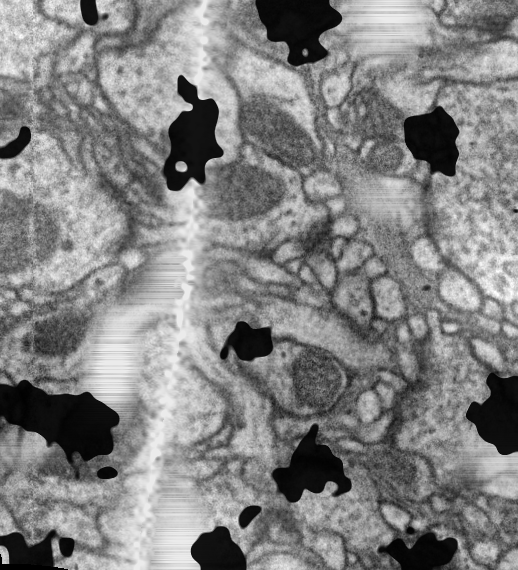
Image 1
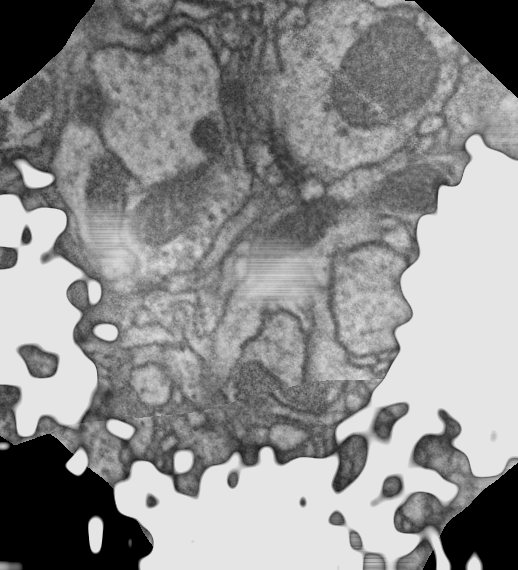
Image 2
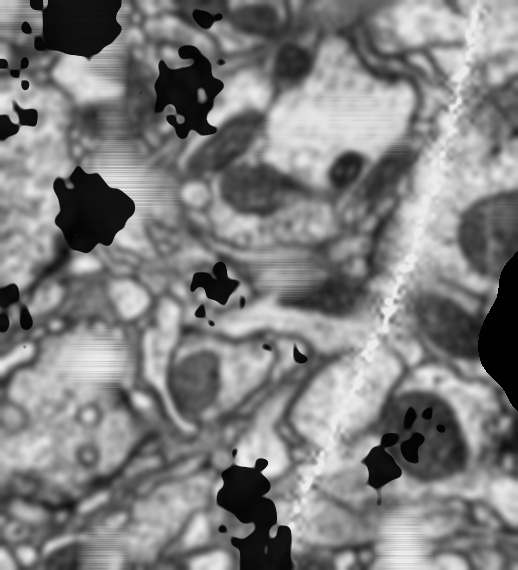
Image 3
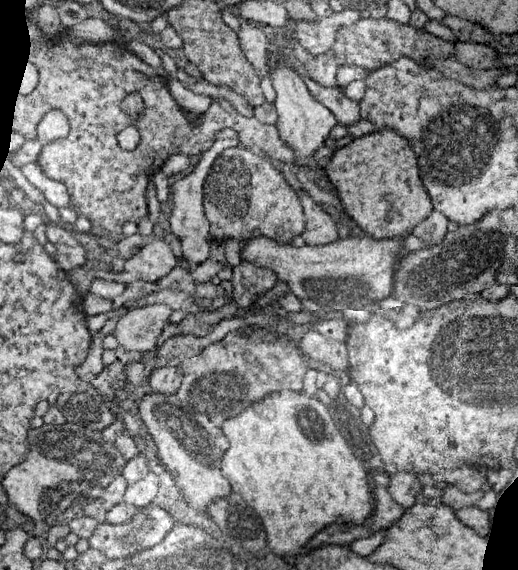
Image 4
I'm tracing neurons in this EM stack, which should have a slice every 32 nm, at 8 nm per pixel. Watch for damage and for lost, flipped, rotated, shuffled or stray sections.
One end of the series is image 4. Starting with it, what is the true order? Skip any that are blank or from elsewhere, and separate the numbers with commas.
4, 3, 2, 1

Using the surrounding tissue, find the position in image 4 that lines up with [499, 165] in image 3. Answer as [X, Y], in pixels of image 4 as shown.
[458, 430]

